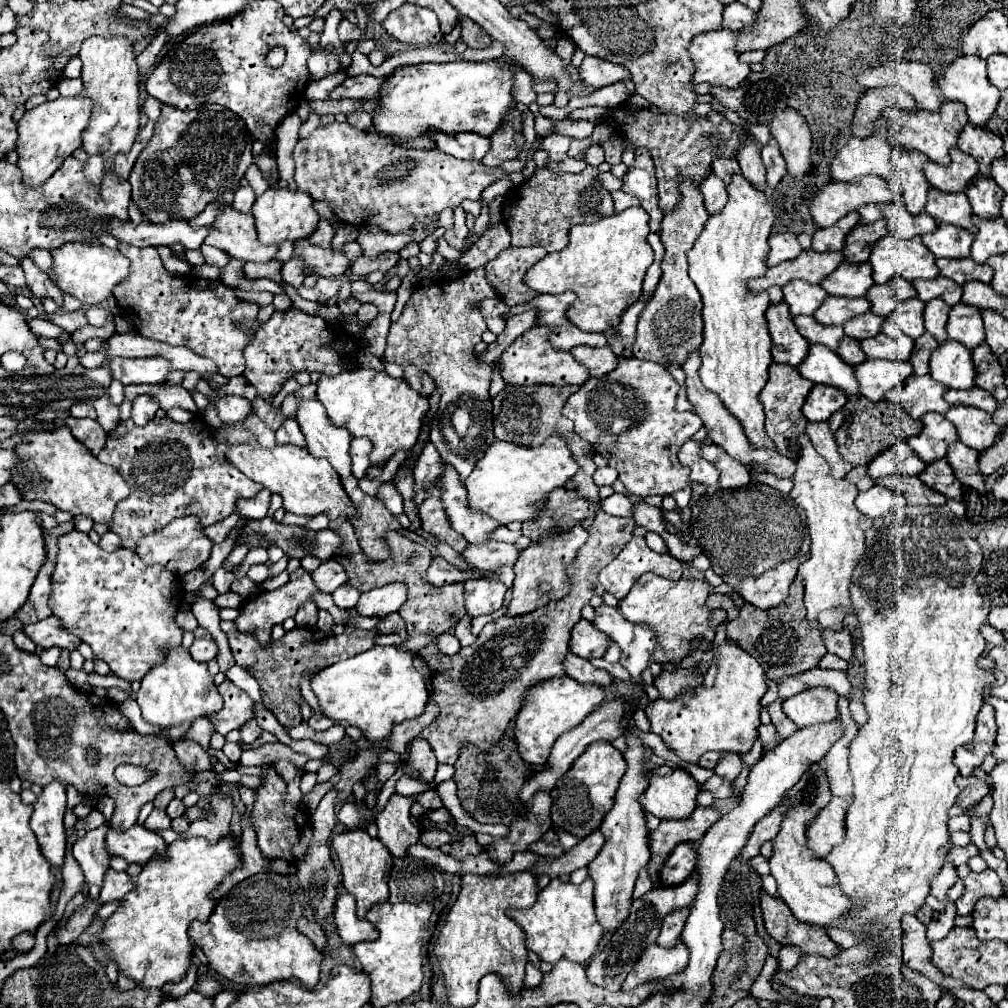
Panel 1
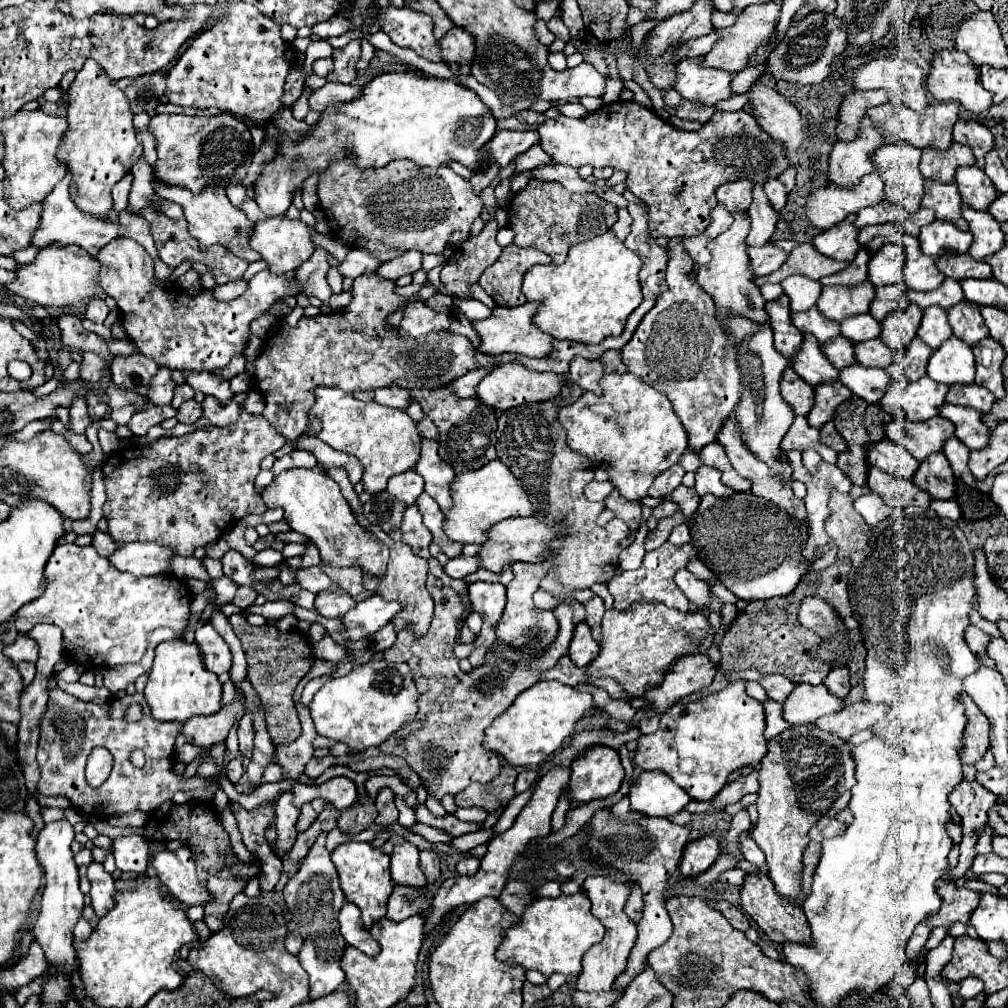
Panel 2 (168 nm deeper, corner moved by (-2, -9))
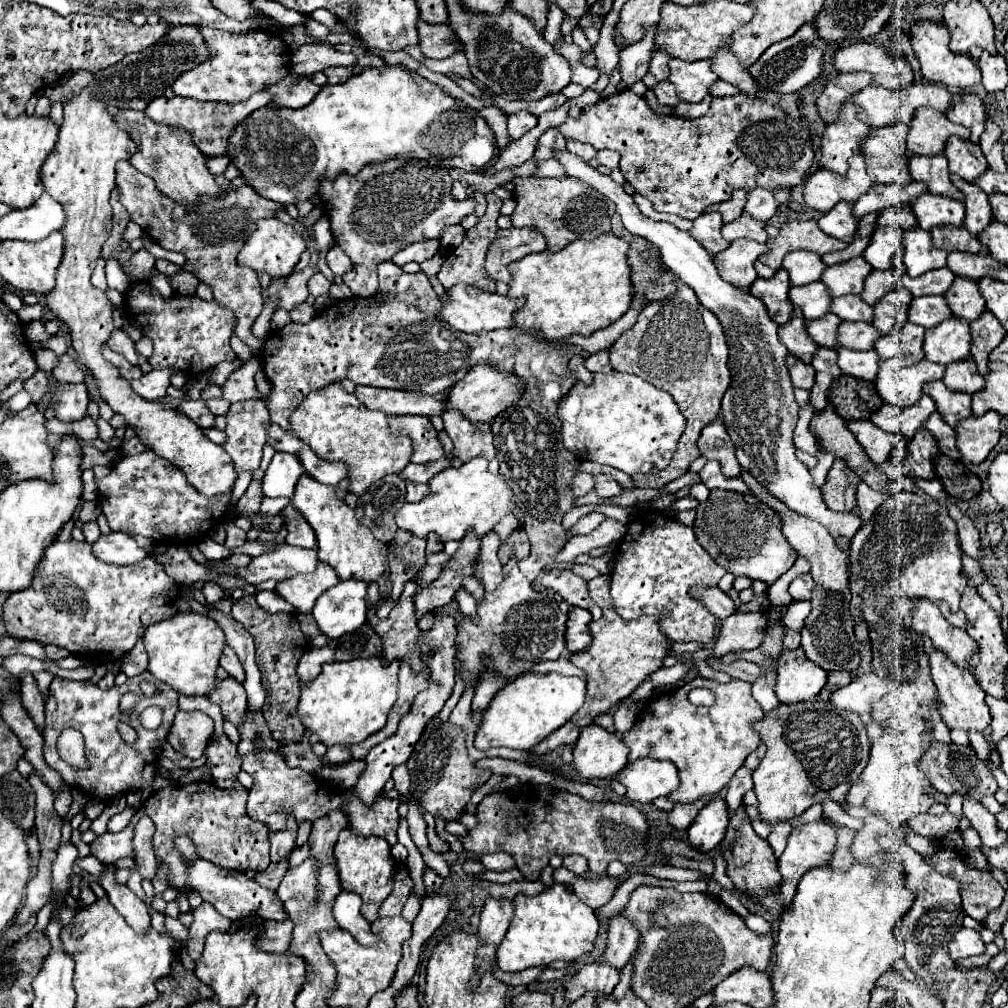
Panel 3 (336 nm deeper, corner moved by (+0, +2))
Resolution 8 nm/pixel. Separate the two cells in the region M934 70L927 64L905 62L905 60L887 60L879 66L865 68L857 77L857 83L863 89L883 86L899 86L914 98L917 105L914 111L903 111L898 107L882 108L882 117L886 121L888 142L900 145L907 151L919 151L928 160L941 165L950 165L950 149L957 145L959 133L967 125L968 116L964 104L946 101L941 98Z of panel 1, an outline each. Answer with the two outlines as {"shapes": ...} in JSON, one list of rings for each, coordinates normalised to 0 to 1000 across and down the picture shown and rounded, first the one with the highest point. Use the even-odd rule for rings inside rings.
{"shapes":[[[[880,60],[872,65],[858,67],[849,78],[856,88],[892,85],[907,97],[912,107],[930,111],[936,97],[926,70],[920,63],[912,61]]],[[[936,99],[930,111],[921,111],[911,105],[907,110],[896,110],[891,106],[875,107],[875,116],[879,120],[881,141],[893,144],[900,150],[912,150],[921,159],[934,164],[942,164],[942,148],[949,144],[951,132],[959,124],[960,115],[956,103]]]]}

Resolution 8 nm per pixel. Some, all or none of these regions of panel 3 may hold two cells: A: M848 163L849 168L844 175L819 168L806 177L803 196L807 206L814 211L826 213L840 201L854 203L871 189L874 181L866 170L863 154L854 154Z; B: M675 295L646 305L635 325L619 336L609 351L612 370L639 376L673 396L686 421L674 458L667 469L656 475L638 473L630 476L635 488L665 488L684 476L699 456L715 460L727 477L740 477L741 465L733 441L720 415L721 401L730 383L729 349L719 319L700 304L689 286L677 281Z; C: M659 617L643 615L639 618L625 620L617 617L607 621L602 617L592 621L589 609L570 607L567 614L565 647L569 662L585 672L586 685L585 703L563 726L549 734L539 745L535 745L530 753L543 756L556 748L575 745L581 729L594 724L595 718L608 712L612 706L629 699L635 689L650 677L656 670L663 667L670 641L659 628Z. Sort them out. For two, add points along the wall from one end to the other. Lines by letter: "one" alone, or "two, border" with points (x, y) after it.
A: one
B: two, border (720, 416), (713, 419), (698, 435), (697, 447), (702, 454)
C: two, border (592, 621), (587, 625), (590, 641), (583, 649), (567, 654)

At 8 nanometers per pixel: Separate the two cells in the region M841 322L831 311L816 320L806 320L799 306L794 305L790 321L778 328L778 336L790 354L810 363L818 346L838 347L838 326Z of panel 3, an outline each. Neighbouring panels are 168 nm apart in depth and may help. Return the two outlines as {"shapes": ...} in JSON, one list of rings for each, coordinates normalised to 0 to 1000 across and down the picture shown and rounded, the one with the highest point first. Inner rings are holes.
{"shapes":[[[[788,303],[784,318],[772,325],[772,333],[784,351],[797,359],[804,360],[809,353],[812,341],[805,337],[799,327],[799,321],[800,315],[797,314],[795,307]]],[[[822,309],[810,317],[800,317],[799,327],[801,327],[805,337],[812,343],[829,345],[831,344],[831,323],[834,319],[829,312]]]]}

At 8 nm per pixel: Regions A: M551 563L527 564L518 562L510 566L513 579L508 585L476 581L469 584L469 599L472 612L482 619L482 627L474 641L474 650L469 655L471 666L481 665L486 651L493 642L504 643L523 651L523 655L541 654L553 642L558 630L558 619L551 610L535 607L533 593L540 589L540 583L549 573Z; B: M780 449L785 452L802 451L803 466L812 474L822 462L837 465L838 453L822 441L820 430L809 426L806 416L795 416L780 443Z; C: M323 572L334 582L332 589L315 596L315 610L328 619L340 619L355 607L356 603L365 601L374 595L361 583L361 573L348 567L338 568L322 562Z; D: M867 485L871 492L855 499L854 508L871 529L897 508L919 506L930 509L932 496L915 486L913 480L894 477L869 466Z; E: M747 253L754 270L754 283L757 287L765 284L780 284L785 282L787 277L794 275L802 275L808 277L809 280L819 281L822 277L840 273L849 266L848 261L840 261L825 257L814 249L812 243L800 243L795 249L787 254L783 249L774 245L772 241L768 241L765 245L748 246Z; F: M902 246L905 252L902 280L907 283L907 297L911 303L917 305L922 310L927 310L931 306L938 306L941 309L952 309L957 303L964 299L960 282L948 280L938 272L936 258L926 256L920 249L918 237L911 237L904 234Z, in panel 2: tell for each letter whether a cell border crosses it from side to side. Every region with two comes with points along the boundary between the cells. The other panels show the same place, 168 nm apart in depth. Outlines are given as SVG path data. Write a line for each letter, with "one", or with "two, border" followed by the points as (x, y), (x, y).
A: two, border (506, 586), (506, 603), (503, 614), (495, 627), (496, 641)
B: two, border (802, 451), (805, 448), (812, 448), (822, 461)
C: two, border (334, 584), (338, 584), (356, 602)
D: two, border (871, 492), (876, 492), (886, 504), (894, 509)
E: two, border (789, 254), (787, 259), (775, 271), (756, 277)
F: two, border (946, 279), (931, 290), (908, 289)

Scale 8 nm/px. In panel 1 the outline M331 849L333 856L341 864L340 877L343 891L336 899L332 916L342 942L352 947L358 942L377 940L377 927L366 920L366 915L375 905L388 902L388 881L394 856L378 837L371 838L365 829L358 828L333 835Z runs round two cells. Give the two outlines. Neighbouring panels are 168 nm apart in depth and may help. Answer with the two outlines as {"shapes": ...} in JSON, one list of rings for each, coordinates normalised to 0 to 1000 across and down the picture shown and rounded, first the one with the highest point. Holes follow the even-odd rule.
{"shapes":[[[[345,822],[330,828],[328,835],[330,849],[338,857],[337,870],[340,883],[350,888],[353,893],[354,910],[363,912],[364,905],[374,897],[385,895],[385,874],[390,859],[391,849],[375,833],[368,831],[362,822]]],[[[337,885],[329,909],[342,938],[349,939],[355,935],[374,933],[374,920],[366,913],[354,910],[353,893],[346,885]]]]}

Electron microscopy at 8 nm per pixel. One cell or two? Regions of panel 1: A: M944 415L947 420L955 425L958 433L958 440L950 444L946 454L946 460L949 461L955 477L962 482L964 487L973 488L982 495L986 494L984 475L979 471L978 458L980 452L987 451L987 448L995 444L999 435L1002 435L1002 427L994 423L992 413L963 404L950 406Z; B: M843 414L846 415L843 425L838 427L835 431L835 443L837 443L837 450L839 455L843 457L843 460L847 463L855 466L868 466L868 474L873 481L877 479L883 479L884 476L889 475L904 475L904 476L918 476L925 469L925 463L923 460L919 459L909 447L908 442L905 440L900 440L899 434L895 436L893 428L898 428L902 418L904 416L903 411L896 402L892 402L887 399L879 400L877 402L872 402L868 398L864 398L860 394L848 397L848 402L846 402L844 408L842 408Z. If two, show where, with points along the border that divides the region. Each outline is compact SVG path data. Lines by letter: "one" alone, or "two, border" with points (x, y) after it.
A: two, border (958, 440), (974, 448), (979, 453)
B: two, border (899, 438), (889, 447), (885, 447), (868, 465)

